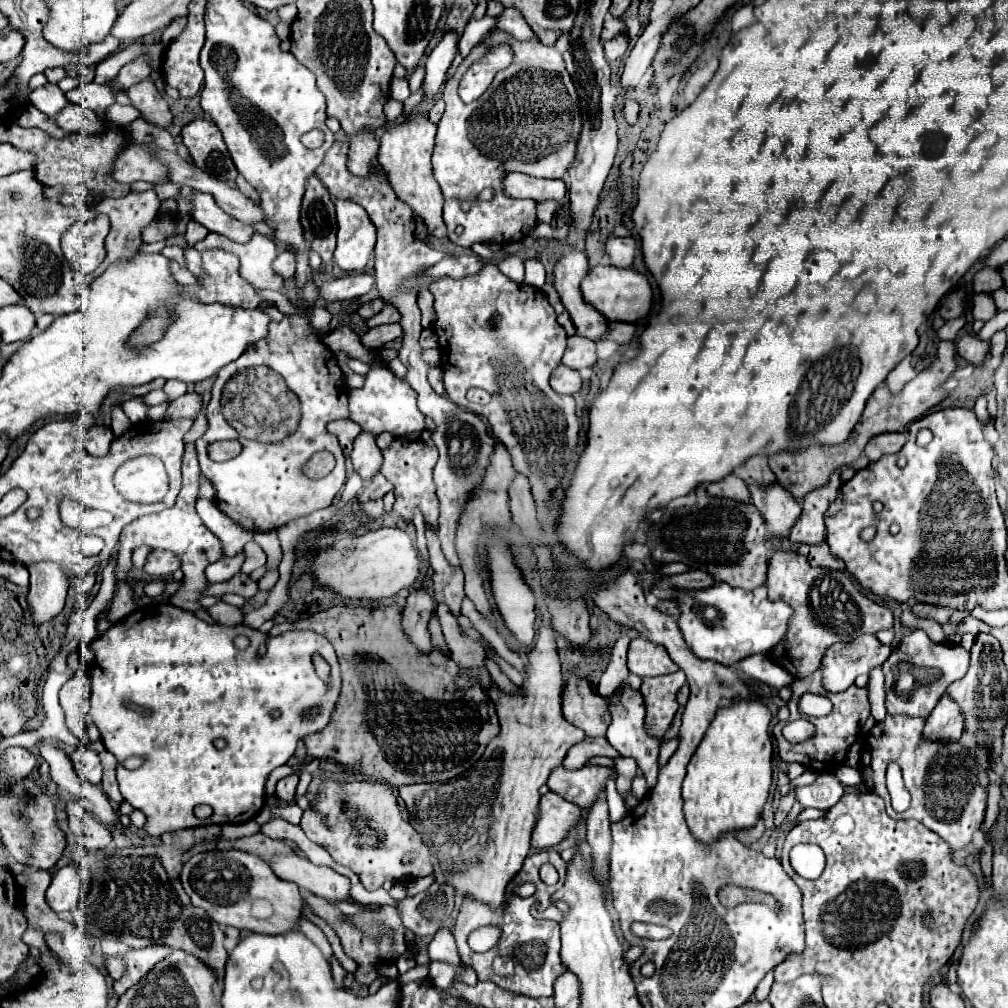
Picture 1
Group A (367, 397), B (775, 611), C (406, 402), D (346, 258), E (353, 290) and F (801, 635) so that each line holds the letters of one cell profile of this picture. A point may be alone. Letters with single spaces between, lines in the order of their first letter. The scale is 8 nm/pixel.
A C
B
D
E
F

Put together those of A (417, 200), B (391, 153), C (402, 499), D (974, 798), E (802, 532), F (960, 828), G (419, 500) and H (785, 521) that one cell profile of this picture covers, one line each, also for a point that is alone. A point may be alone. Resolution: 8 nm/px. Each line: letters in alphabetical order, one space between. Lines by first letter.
A B
C G
D F
E
H

